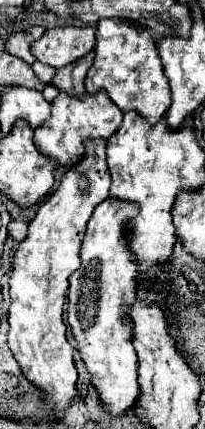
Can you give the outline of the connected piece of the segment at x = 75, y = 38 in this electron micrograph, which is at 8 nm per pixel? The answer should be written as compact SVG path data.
M52 28L46 30L44 36L32 44L32 54L42 64L64 68L72 64L76 58L86 56L94 48L96 28Z

